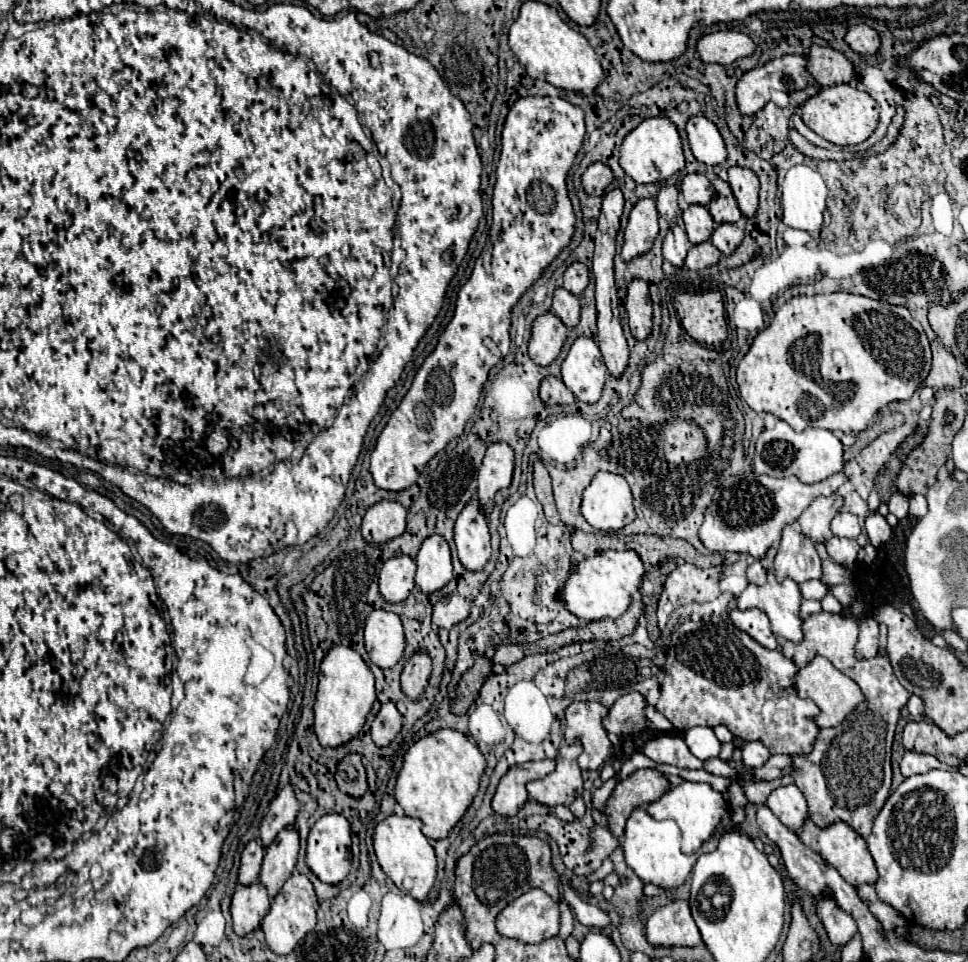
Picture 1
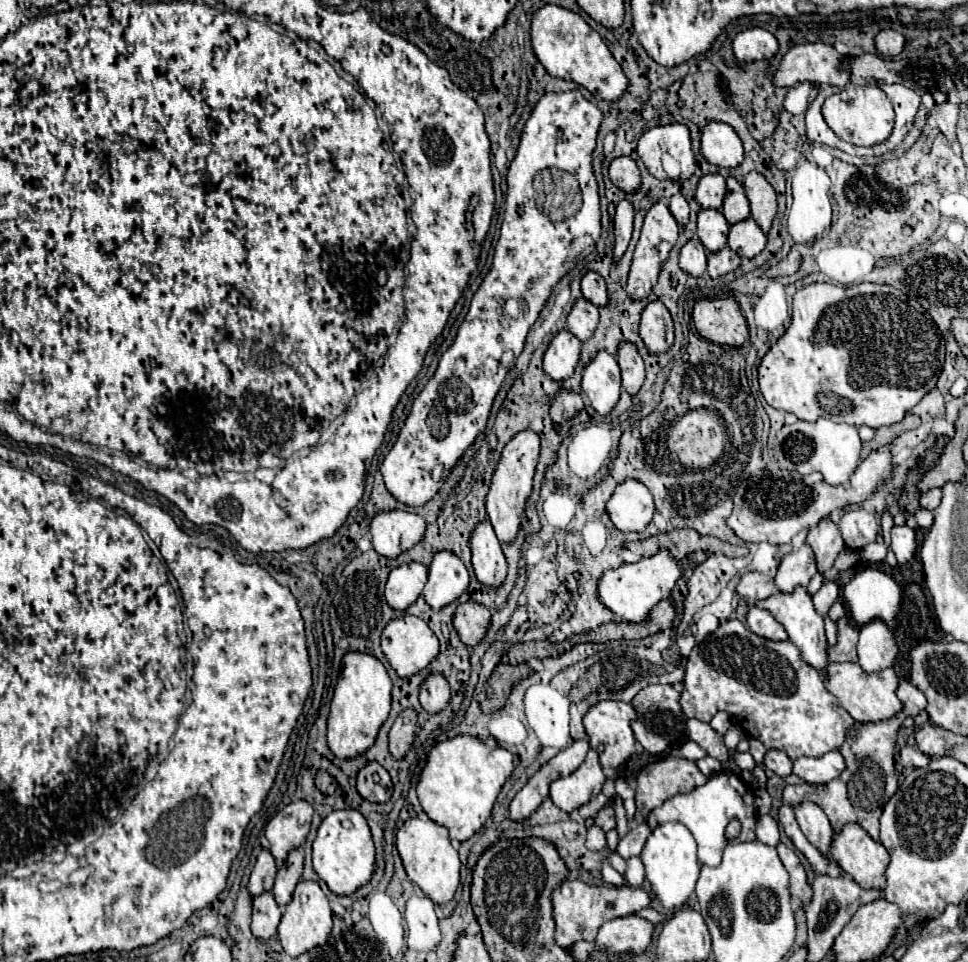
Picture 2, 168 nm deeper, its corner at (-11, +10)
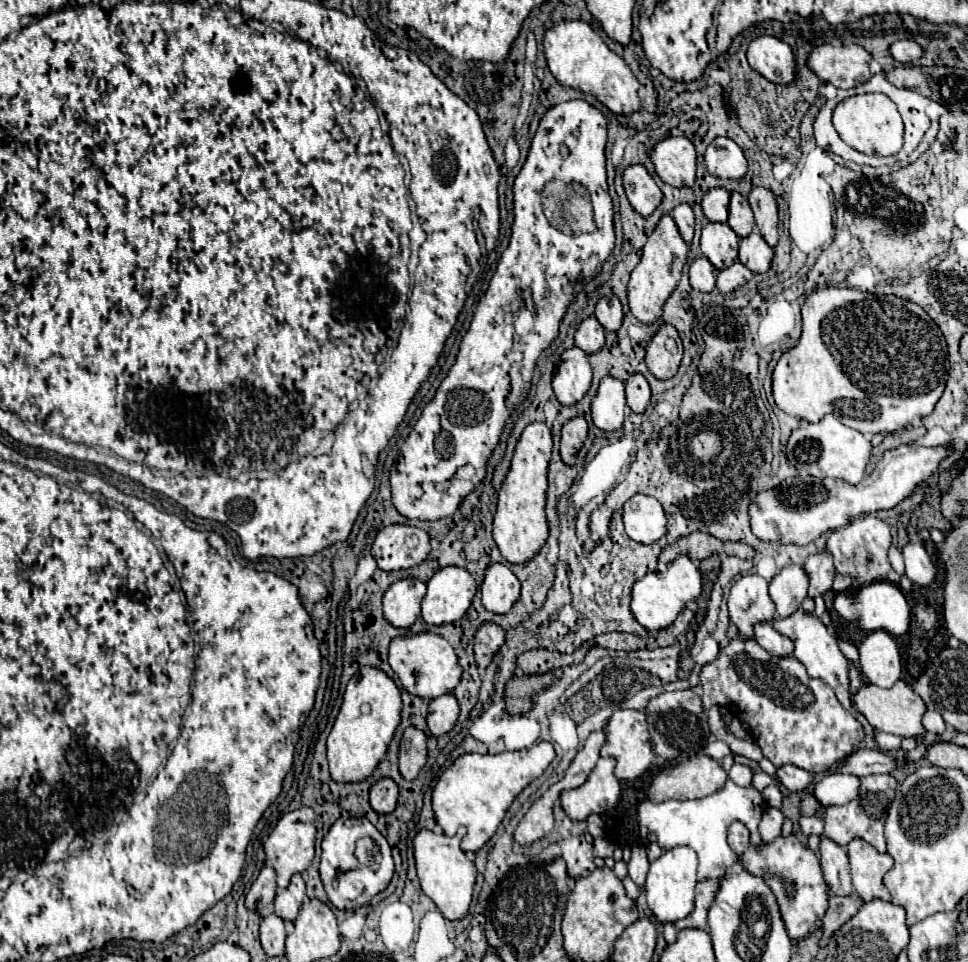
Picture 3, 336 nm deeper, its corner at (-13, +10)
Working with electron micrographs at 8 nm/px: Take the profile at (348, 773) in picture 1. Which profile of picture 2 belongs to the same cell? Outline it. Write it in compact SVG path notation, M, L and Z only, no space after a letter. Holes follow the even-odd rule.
M369 762L363 770L359 770L357 774L357 792L369 800L369 802L387 802L393 794L393 784L389 778L389 772L377 764L377 762ZM375 774L379 776L379 784L373 780Z

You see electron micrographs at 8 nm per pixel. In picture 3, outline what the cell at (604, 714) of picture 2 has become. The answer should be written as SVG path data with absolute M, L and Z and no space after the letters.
M615 710L611 714L611 718L607 720L605 738L607 738L607 742L601 748L601 756L613 756L617 760L615 776L619 780L639 778L641 774L645 774L651 768L655 754L651 752L651 746L649 746L649 730L647 730L643 710Z

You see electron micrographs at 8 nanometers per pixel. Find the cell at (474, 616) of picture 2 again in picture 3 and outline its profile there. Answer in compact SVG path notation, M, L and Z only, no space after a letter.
M485 622L477 628L473 650L475 650L475 660L479 670L485 670L485 666L489 664L491 656L499 650L503 640L505 640L505 632L495 622Z

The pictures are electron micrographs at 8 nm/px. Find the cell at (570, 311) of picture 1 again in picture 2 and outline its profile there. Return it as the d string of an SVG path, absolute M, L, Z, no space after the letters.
M581 298L575 302L573 310L567 316L567 330L581 342L585 342L593 336L597 322L599 322L599 310L589 300Z

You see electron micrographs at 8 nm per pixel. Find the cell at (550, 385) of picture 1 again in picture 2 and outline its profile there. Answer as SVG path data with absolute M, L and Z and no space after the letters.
M561 390L555 396L555 402L551 406L551 420L555 424L555 428L561 428L561 424L573 416L577 416L583 410L583 398L581 394L569 392L569 390Z

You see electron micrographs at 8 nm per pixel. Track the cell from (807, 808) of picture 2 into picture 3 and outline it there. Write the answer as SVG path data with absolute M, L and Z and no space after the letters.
M821 834L819 854L821 854L819 862L823 868L823 876L825 876L825 882L829 884L831 892L843 894L843 896L853 894L847 852L837 842L831 842L831 838Z

